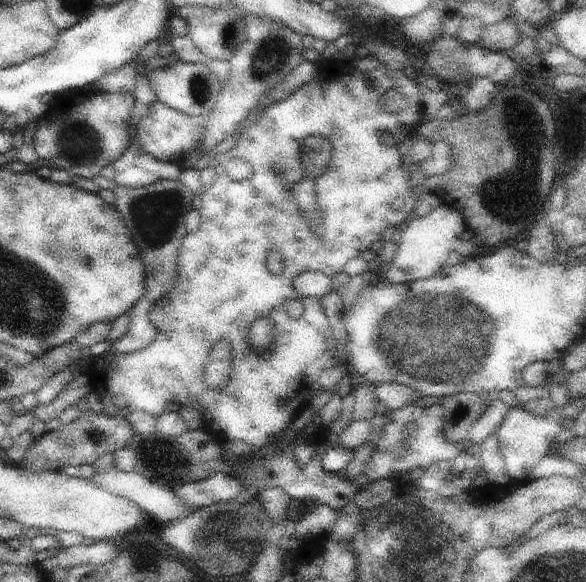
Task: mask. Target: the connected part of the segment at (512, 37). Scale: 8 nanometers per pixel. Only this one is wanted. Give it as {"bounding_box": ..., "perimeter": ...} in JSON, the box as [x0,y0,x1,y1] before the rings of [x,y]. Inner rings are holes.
{"bounding_box":[477,18,523,54],"perimeter":[[[505,18],[499,24],[485,26],[485,32],[477,44],[487,48],[487,50],[493,50],[493,52],[503,52],[503,54],[509,52],[511,54],[511,50],[517,46],[517,42],[521,38],[523,36],[521,36],[515,20]]]}

